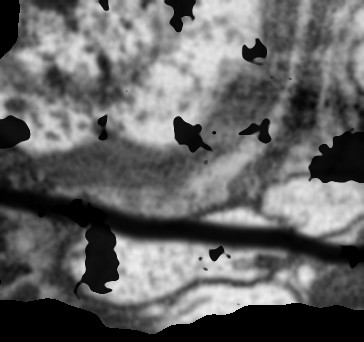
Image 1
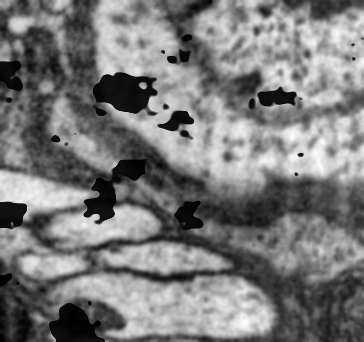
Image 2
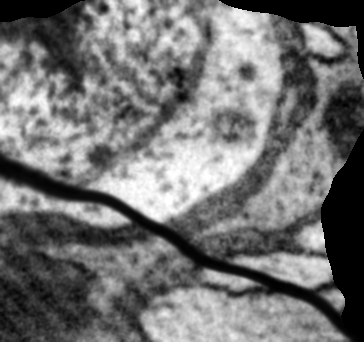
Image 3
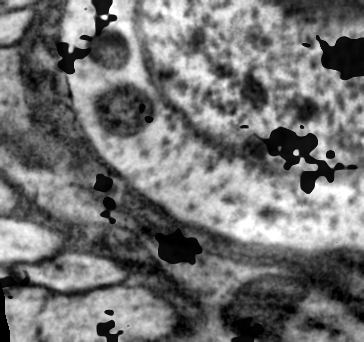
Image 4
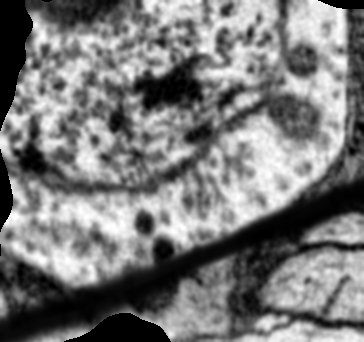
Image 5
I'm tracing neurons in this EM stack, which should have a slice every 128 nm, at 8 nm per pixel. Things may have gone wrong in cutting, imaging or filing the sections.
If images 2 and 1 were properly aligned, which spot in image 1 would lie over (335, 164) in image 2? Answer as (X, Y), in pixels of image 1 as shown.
(44, 157)

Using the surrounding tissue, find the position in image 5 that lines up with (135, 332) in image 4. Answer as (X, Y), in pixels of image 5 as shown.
(254, 318)

